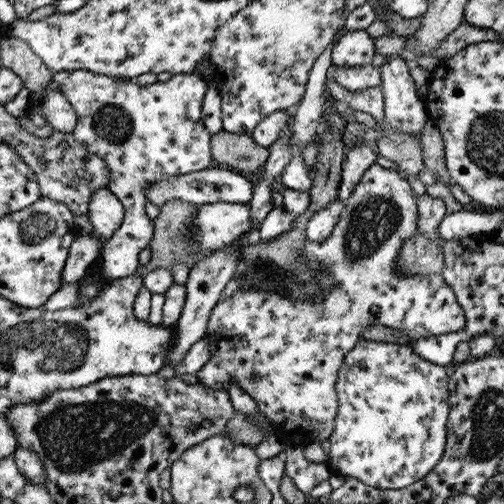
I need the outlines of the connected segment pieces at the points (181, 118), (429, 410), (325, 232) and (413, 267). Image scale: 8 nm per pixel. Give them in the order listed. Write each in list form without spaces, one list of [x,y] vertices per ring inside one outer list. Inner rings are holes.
[[[53,71],[52,80],[58,83],[59,91],[63,93],[75,112],[73,138],[81,146],[85,146],[87,152],[93,152],[103,160],[109,170],[107,189],[117,197],[124,210],[121,225],[103,243],[96,264],[101,268],[102,276],[107,279],[120,279],[134,274],[138,267],[137,255],[146,244],[149,244],[153,233],[152,220],[147,217],[143,208],[145,190],[149,188],[149,184],[197,172],[211,164],[209,150],[211,134],[204,128],[200,112],[207,85],[192,72],[172,74],[171,78],[164,82],[155,81],[146,85],[137,84],[125,77],[113,77],[89,71]]]
[[[359,339],[357,344],[349,350],[343,357],[343,362],[337,370],[336,382],[336,397],[337,410],[333,421],[333,430],[328,436],[329,449],[327,450],[327,457],[325,464],[330,470],[330,476],[343,476],[347,478],[355,478],[359,483],[371,486],[372,488],[379,488],[393,490],[409,487],[413,482],[424,478],[429,473],[429,470],[435,466],[440,460],[444,452],[446,440],[446,424],[448,417],[448,392],[447,392],[448,368],[444,368],[437,364],[430,363],[428,360],[421,359],[417,353],[413,353],[413,349],[409,344],[393,344],[377,342],[367,339]]]
[[[337,190],[331,202],[315,211],[313,215],[307,219],[307,223],[305,223],[305,239],[319,243],[329,237],[331,231],[333,231],[333,225],[335,225],[335,221],[337,221],[339,212],[341,212],[341,207],[339,191]]]
[[[415,234],[403,240],[395,269],[399,273],[440,273],[443,266],[442,247],[423,235]]]

